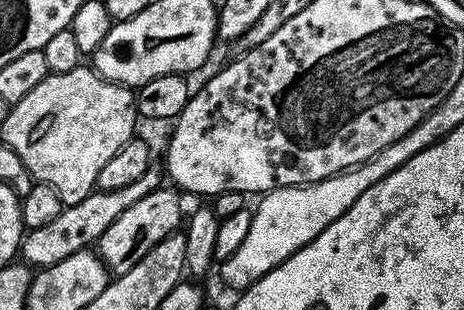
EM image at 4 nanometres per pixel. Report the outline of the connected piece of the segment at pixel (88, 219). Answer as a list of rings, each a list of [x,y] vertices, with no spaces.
[[[151,168],[140,176],[140,180],[135,180],[133,184],[128,184],[128,188],[116,188],[115,190],[95,189],[94,193],[80,200],[80,204],[63,206],[60,216],[52,220],[52,224],[44,224],[44,228],[36,228],[29,231],[22,239],[20,247],[20,258],[25,265],[31,268],[41,268],[60,264],[60,260],[68,260],[76,252],[93,247],[108,228],[112,228],[112,223],[124,213],[127,208],[132,208],[136,200],[144,200],[152,191],[159,189],[163,185],[164,174],[161,169]]]

